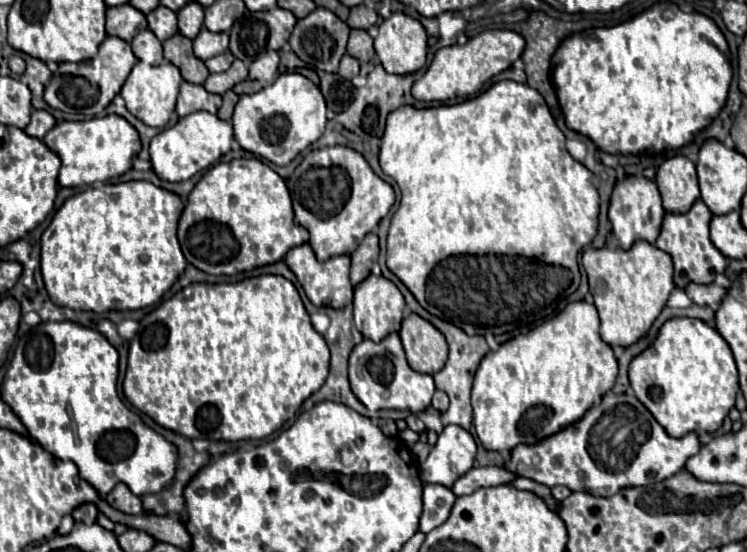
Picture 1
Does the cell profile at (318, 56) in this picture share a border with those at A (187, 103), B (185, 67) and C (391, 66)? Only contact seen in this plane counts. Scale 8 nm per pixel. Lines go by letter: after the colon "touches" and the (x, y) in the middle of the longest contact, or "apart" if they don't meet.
A: apart
B: apart
C: apart

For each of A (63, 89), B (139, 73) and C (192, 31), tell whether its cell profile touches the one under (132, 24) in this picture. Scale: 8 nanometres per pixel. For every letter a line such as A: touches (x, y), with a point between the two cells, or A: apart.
A: touches (120, 38)
B: apart
C: apart

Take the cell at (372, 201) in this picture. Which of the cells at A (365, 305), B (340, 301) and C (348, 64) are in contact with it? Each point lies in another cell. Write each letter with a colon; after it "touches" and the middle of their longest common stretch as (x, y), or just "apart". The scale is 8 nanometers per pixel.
A: apart
B: touches (327, 258)
C: apart

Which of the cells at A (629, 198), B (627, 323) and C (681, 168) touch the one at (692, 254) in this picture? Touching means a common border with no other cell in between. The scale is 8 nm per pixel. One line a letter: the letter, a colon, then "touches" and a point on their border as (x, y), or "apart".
A: touches (659, 228)
B: touches (672, 262)
C: touches (684, 211)

